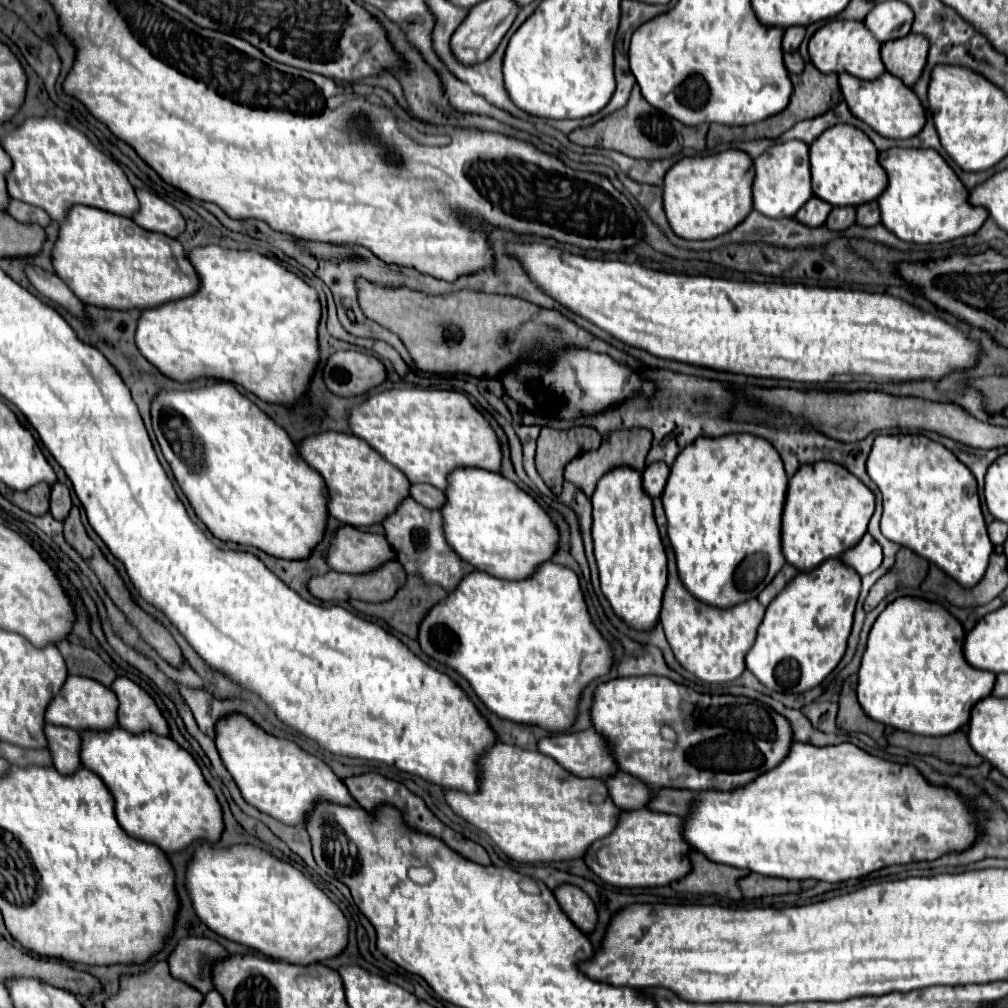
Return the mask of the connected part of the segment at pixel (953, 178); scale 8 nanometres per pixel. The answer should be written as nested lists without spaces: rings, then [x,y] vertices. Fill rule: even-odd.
[[[891,148],[879,154],[879,164],[887,172],[889,184],[885,192],[877,198],[879,210],[881,210],[881,224],[893,232],[903,242],[915,242],[915,244],[941,244],[949,242],[961,236],[975,234],[981,224],[987,218],[985,208],[975,208],[967,202],[967,190],[957,178],[957,174],[949,168],[949,164],[935,152],[935,150],[915,150],[915,148]]]

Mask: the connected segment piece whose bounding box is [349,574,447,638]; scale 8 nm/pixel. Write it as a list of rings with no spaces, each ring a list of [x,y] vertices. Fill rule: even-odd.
[[[407,574],[407,582],[397,590],[391,600],[379,604],[349,600],[349,604],[361,614],[381,618],[397,632],[409,638],[417,638],[419,620],[423,618],[427,608],[431,608],[431,604],[443,600],[445,596],[447,592],[439,584],[427,584],[421,576]]]

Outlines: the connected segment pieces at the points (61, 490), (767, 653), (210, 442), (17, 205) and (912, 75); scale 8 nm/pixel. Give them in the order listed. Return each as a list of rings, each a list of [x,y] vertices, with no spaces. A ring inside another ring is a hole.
[[[55,484],[51,488],[51,516],[55,516],[55,520],[63,522],[67,518],[67,512],[71,510],[71,498],[69,498],[69,490],[63,484]]]
[[[831,558],[811,572],[799,572],[767,606],[757,640],[745,656],[747,670],[771,692],[803,694],[819,686],[845,654],[861,578],[841,560]]]
[[[217,382],[195,390],[161,390],[151,402],[151,424],[175,480],[193,506],[197,518],[203,520],[213,536],[243,546],[255,546],[285,560],[305,558],[321,540],[327,520],[323,478],[303,462],[287,432],[249,398],[239,394],[233,384]],[[199,480],[207,482],[199,486]]]
[[[9,200],[7,204],[7,212],[23,222],[23,224],[39,224],[39,226],[47,226],[51,222],[51,218],[47,216],[47,212],[43,208],[37,208],[37,206],[31,206],[31,204],[25,204],[25,202],[19,202],[19,200]]]
[[[909,34],[901,40],[891,40],[881,46],[881,60],[885,70],[897,76],[905,86],[913,86],[927,62],[929,42],[923,36]]]

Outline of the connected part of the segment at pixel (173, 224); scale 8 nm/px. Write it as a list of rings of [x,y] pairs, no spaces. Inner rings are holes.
[[[137,190],[137,198],[139,210],[131,216],[135,224],[149,232],[161,232],[171,238],[177,238],[177,234],[185,230],[185,220],[177,208],[147,190]]]

